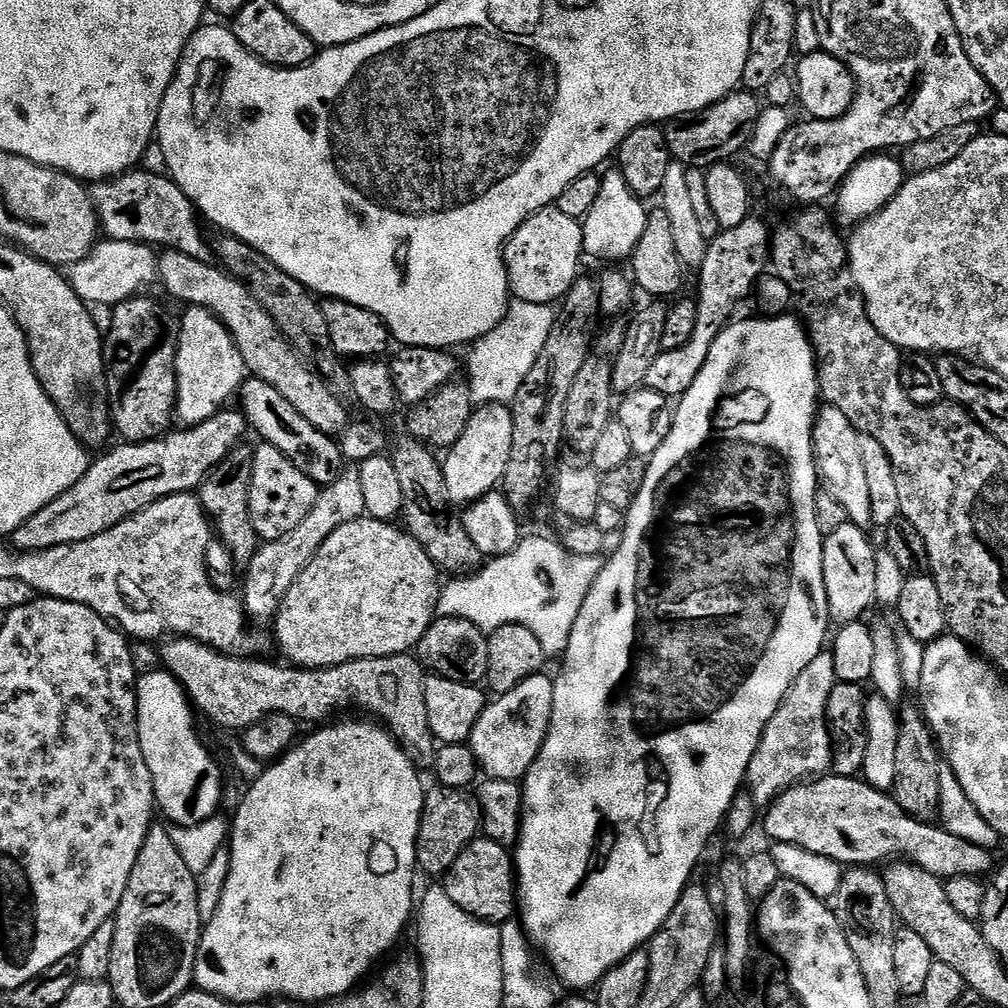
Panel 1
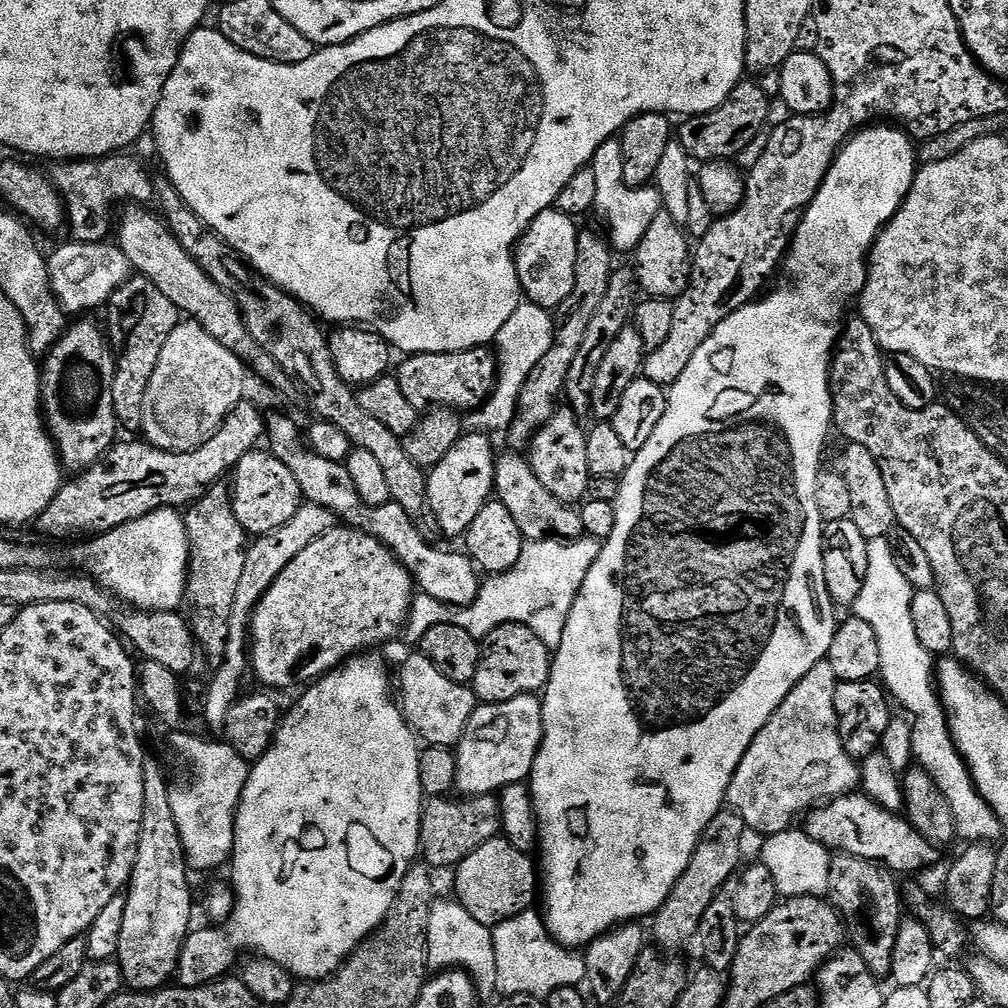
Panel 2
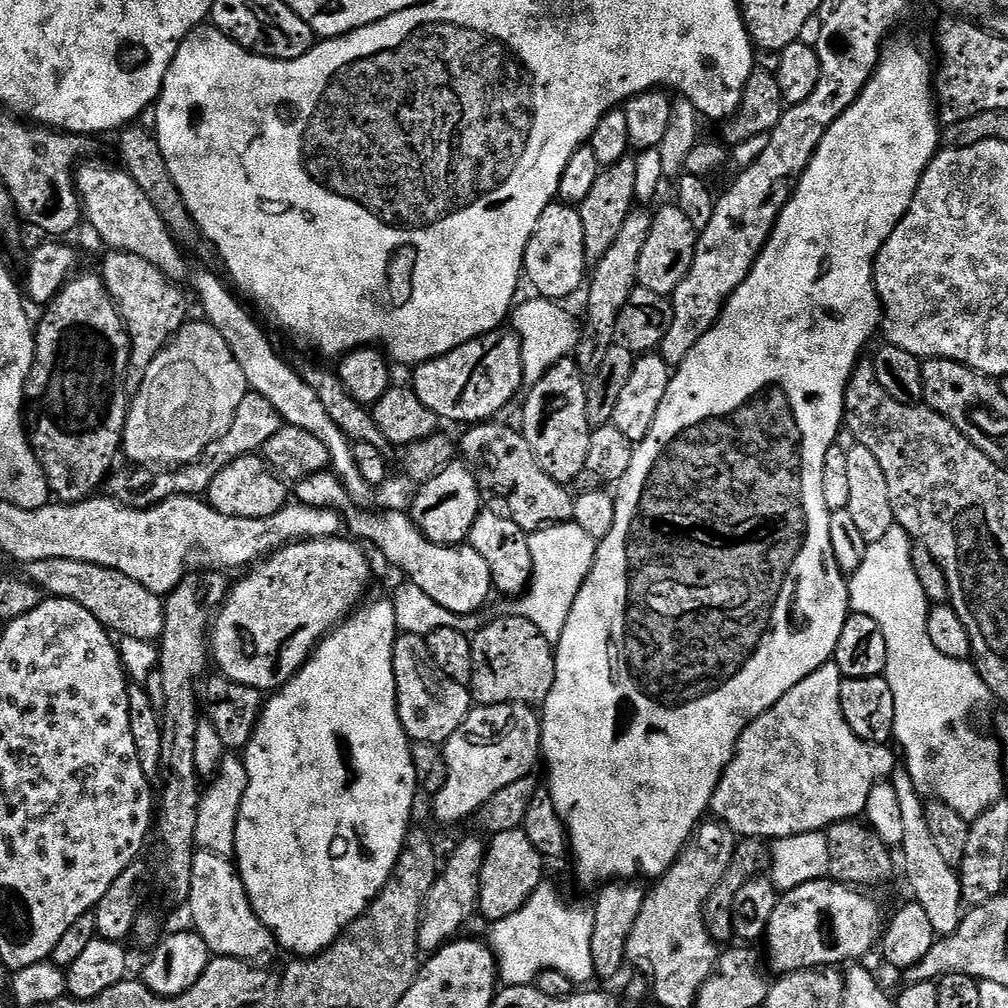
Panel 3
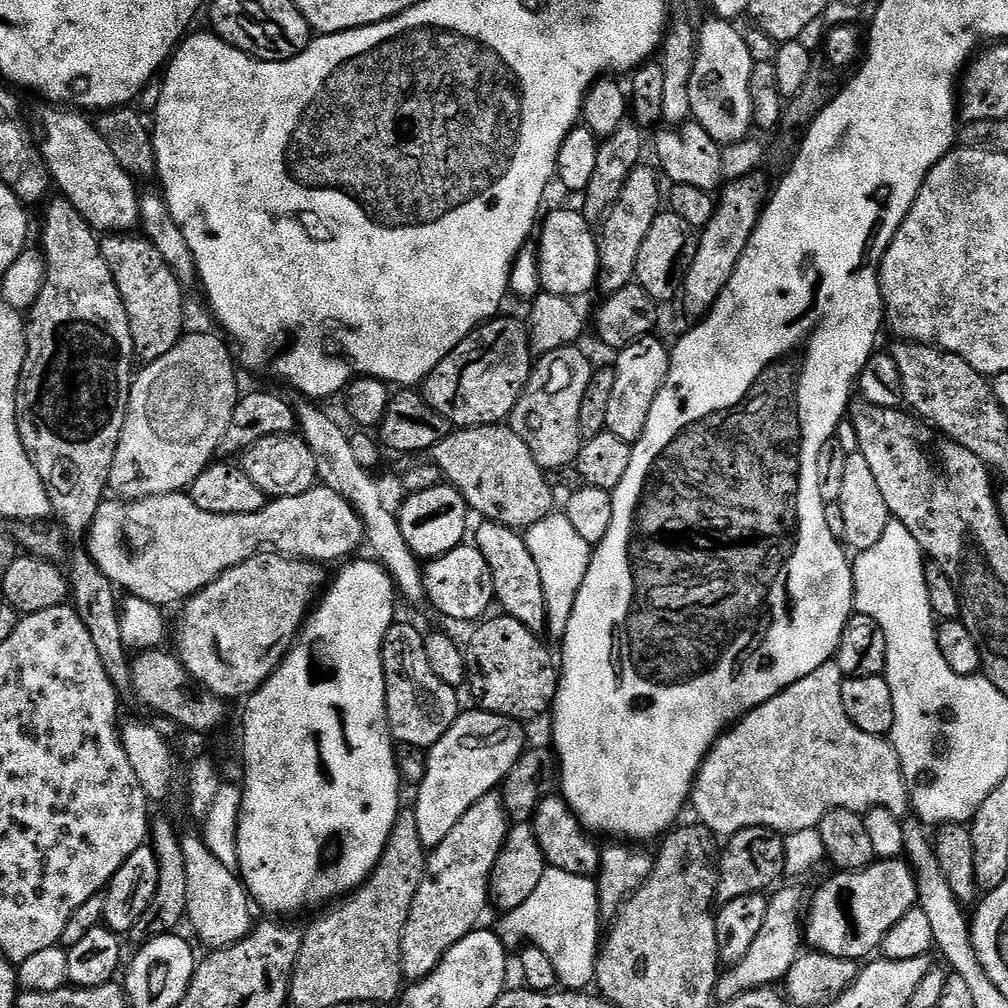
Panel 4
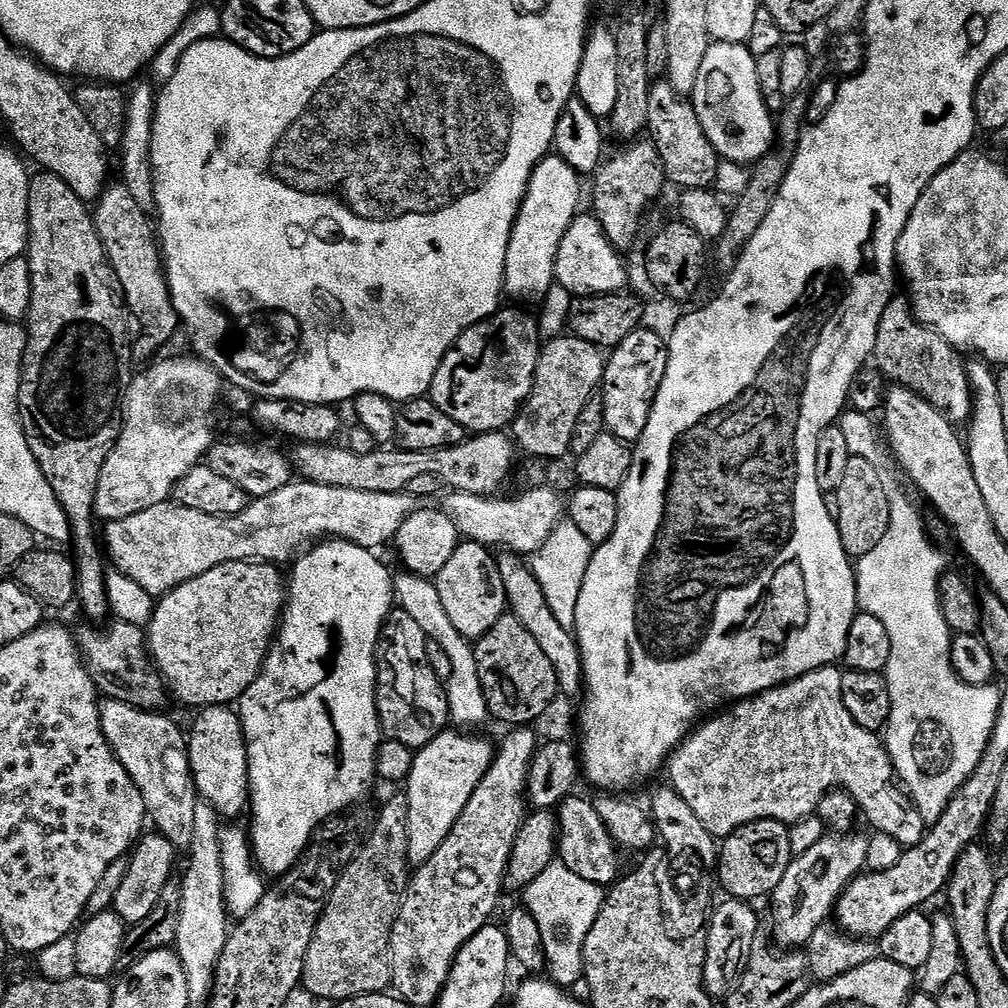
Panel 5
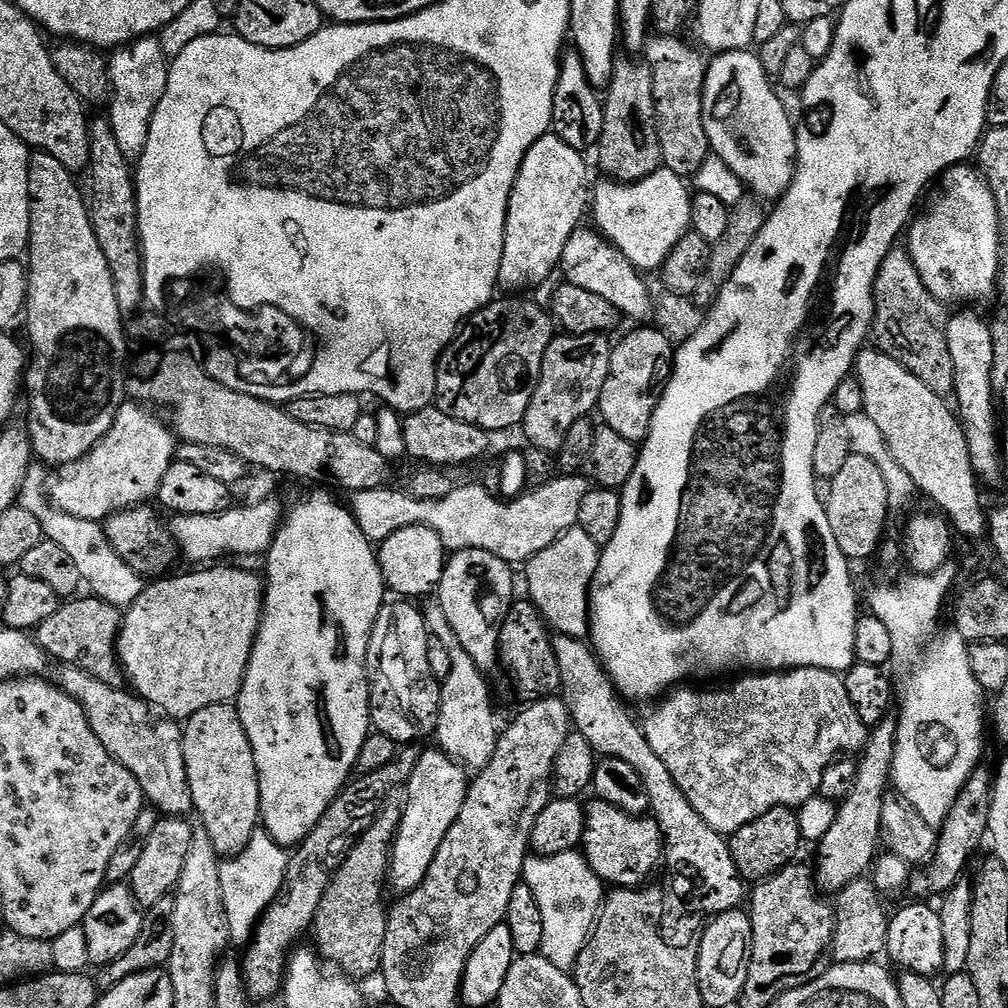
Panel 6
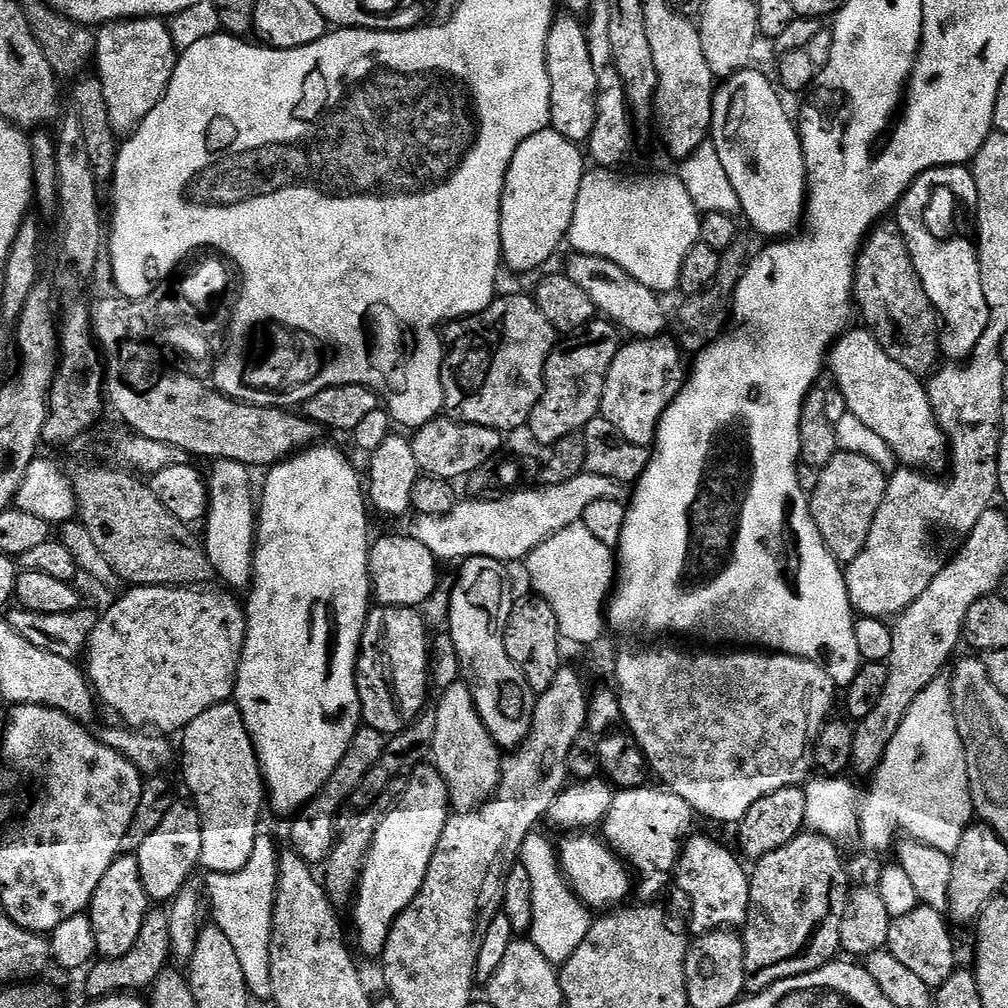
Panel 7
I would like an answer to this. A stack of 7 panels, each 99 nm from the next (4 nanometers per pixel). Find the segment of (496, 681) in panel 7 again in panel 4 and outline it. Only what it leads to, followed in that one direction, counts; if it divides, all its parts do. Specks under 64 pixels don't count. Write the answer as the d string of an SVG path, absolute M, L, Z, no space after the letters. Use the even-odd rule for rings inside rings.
M461 546L445 556L437 556L423 565L424 591L427 603L432 603L444 616L452 620L479 621L488 607L493 607L492 575L486 558L474 546Z

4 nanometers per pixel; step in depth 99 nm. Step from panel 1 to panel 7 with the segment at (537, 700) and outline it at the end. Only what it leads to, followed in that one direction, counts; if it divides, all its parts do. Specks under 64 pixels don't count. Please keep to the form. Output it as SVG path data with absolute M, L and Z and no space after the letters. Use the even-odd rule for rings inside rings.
M428 762L421 763L411 769L407 780L408 785L400 801L380 817L380 825L364 865L360 867L354 903L351 905L352 920L357 928L355 947L376 958L383 957L388 931L399 918L400 912L406 910L406 906L410 906L418 894L426 878L430 858L434 858L438 838L442 838L442 830L450 815L446 782L435 766Z

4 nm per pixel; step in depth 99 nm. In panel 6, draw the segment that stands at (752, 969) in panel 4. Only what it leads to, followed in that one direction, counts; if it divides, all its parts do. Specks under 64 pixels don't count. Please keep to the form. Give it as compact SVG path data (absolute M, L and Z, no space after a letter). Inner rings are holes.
M892 714L871 725L868 740L856 760L854 786L850 786L850 794L839 801L834 826L830 826L830 830L826 830L824 837L815 845L814 875L817 889L821 893L835 894L850 882L861 879L871 869L872 862L878 855L882 844L882 806L892 778L897 727L897 717Z

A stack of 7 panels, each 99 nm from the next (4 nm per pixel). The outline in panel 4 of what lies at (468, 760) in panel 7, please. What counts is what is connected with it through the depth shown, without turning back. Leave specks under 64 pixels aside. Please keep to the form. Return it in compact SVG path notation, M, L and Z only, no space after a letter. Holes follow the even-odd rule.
M300 402L295 405L296 422L299 435L314 450L314 462L316 463L316 475L323 487L334 490L354 506L359 514L360 520L364 523L364 539L367 547L372 547L371 555L375 557L382 567L391 576L396 591L401 597L404 596L410 603L416 604L419 600L425 599L424 591L424 570L421 561L406 546L406 538L402 538L400 521L397 513L384 508L384 492L380 484L375 480L369 469L358 466L354 459L354 450L350 446L350 436L343 432L326 413L320 409L321 405L316 402Z

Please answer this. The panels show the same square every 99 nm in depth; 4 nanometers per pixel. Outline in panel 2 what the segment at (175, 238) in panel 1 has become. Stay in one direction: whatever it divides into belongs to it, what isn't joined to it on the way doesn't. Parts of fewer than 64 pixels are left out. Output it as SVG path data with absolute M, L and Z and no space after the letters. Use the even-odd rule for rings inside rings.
M113 154L110 156L102 156L99 160L62 160L56 163L53 163L51 166L52 172L50 171L50 179L52 184L55 185L56 189L60 191L60 196L64 199L64 204L66 207L66 232L69 232L71 239L77 244L102 244L109 239L108 236L113 235L114 232L114 216L112 220L112 211L116 207L119 209L121 206L148 206L153 203L154 200L154 176L151 176L150 173L144 169L144 164L140 160L135 160L134 157L128 156L132 154Z

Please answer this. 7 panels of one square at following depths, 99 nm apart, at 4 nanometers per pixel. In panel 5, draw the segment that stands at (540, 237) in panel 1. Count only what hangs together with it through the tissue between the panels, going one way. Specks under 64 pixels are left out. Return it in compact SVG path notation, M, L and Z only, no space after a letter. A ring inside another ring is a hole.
M577 214L570 222L569 229L566 230L562 238L561 245L558 246L556 258L555 283L565 288L573 298L581 296L615 296L623 293L628 284L628 268L624 265L625 257L616 251L616 247L606 238L602 226L597 222L595 215Z

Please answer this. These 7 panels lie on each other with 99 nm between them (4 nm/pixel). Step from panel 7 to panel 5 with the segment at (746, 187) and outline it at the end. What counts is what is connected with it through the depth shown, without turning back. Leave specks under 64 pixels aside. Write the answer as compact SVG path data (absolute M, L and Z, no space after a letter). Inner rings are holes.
M713 42L710 50L706 50L706 58L702 58L702 71L698 74L698 86L694 86L691 102L698 114L698 122L702 122L702 130L706 130L706 138L715 146L716 152L723 159L743 164L755 165L774 145L774 116L769 112L762 98L762 90L758 90L758 74L756 73L756 57L743 44L721 44Z

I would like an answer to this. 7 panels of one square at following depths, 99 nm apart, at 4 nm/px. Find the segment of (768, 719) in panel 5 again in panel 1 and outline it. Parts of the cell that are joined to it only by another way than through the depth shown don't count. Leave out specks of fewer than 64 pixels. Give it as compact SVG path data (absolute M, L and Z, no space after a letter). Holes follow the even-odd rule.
M825 650L794 678L786 698L774 710L774 718L766 726L758 742L754 758L750 758L746 791L752 795L757 809L767 809L772 801L798 782L820 778L832 767L832 743L828 733L826 702L830 702L830 690L838 683L831 651Z

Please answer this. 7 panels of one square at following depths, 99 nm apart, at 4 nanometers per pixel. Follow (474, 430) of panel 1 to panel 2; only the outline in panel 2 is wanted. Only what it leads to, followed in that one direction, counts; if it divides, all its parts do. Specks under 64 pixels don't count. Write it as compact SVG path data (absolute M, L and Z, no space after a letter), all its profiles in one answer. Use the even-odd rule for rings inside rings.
M483 432L461 435L454 450L427 473L428 511L433 517L436 515L437 526L448 536L463 537L470 522L478 518L478 510L493 499L498 452L492 449L491 439L491 435Z

